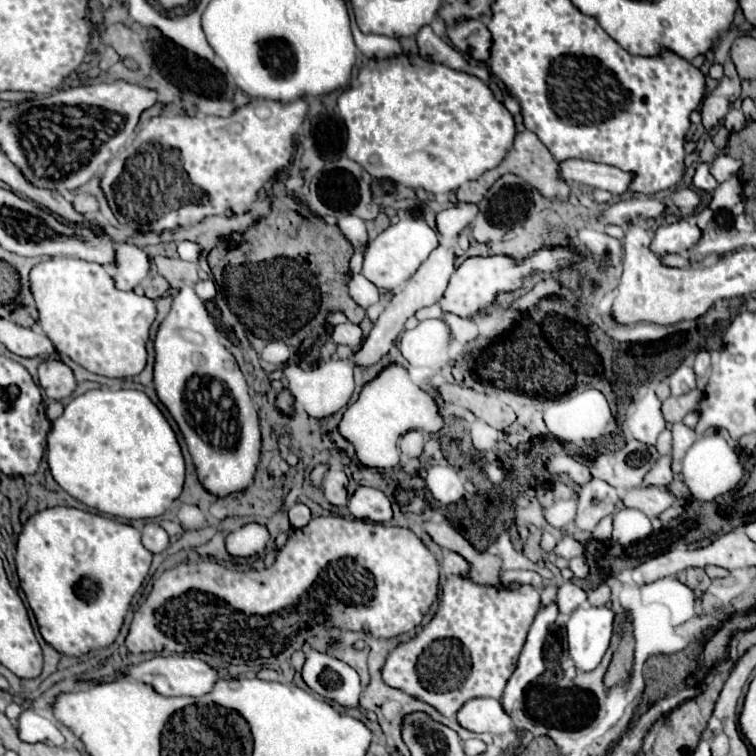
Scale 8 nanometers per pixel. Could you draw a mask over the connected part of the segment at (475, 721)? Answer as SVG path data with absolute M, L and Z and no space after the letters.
M471 699L457 713L457 721L475 733L503 735L513 729L513 719L497 699Z

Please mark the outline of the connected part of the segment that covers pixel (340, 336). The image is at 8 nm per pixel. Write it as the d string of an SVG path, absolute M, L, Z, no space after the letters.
M349 321L343 323L343 325L335 325L335 329L333 329L333 341L339 343L339 345L349 345L351 349L355 349L363 341L361 327L359 325L353 325Z

